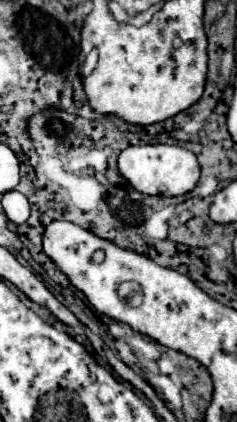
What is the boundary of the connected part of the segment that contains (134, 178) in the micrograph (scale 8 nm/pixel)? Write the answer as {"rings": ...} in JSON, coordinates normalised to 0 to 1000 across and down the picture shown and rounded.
{"rings":[[[616,341],[616,346],[540,346],[498,374],[506,412],[599,460],[675,460],[675,464],[768,464],[827,445],[844,422],[844,389],[827,370],[759,346],[709,341]]]}

